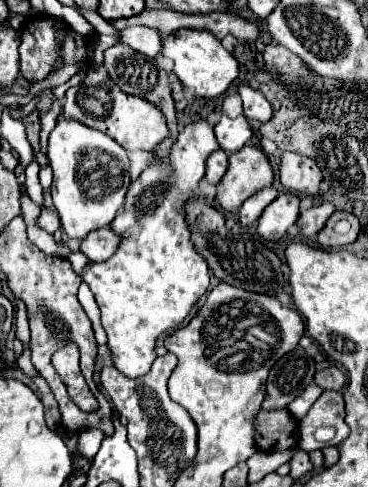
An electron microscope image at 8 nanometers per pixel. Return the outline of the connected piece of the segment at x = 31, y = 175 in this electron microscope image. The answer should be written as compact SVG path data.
M32 155L32 163L26 167L26 193L30 195L30 199L34 201L34 203L38 203L40 207L44 207L42 205L42 185L38 183L38 169L40 169L40 165L38 165L38 161L36 161L36 155Z

